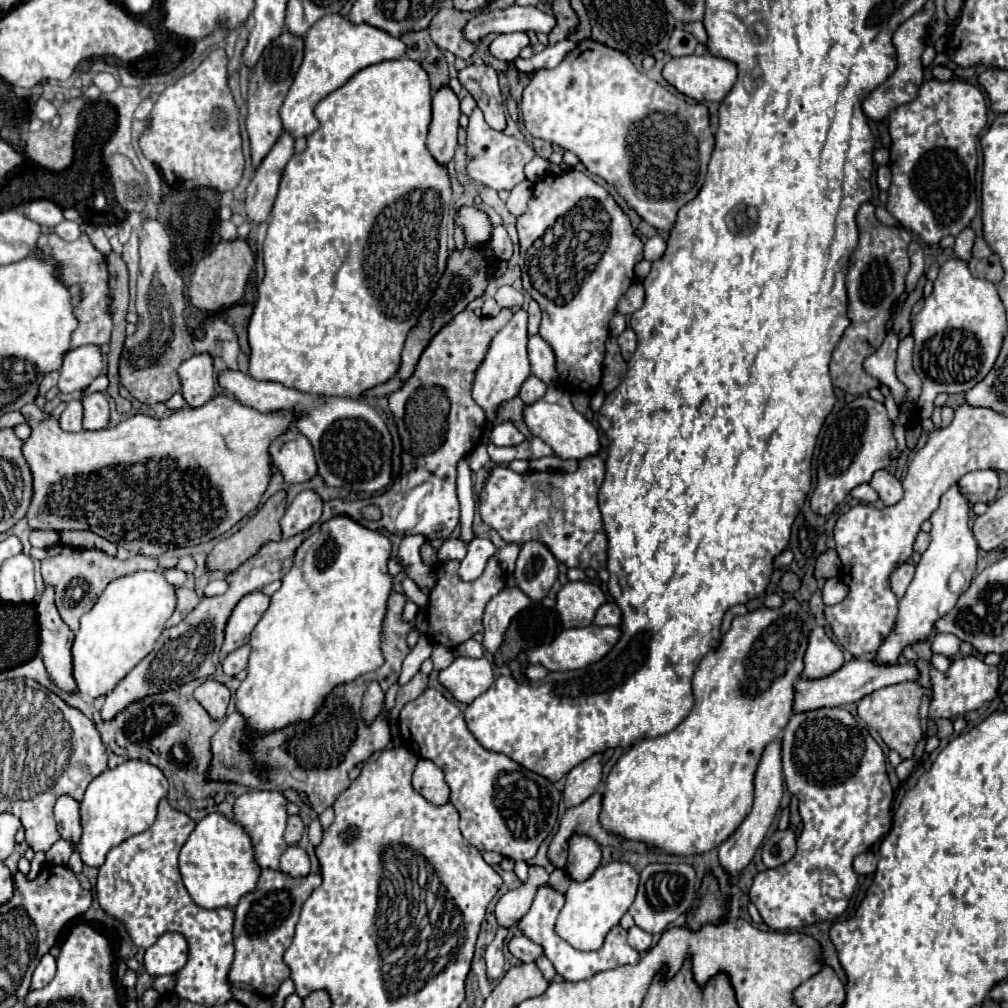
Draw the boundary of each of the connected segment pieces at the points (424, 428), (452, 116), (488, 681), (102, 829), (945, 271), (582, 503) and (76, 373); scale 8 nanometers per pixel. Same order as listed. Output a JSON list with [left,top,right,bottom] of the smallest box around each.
[[388,309,512,541],[428,87,460,165],[440,657,494,703],[46,759,168,867],[912,259,1006,419],[478,455,608,569],[58,345,102,393]]

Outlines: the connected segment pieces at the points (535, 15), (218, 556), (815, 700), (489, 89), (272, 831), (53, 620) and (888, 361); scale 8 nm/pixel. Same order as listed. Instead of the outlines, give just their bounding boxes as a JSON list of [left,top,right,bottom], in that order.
[[462,5,556,41],[208,491,286,573],[792,659,918,713],[458,65,506,131],[234,789,288,869],[38,587,78,693],[864,333,906,405]]

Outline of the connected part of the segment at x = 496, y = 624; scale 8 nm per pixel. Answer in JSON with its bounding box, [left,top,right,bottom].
[482,587,530,653]

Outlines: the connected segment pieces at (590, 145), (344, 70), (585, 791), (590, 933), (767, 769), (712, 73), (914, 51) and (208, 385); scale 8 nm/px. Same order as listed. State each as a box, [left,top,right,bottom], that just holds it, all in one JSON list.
[[520,39,714,231],[280,15,406,139],[564,755,602,807],[556,863,638,951],[720,739,784,879],[664,53,736,101],[862,3,934,121],[178,355,216,407]]

